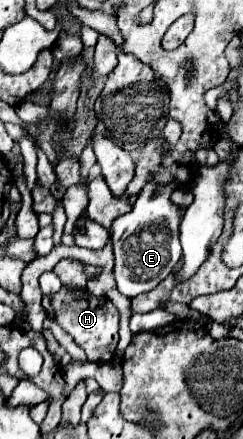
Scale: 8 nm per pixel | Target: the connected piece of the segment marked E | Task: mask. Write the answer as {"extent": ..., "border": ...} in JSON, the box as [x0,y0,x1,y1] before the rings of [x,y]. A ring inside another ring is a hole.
{"extent":[112,177,184,289],"border":[[[152,177],[138,193],[132,211],[116,217],[112,221],[112,239],[114,239],[114,259],[116,259],[116,285],[118,289],[154,289],[162,279],[166,279],[174,265],[178,263],[180,249],[180,219],[184,217],[184,207],[176,205],[170,195],[178,189],[172,183],[156,183]]]}

